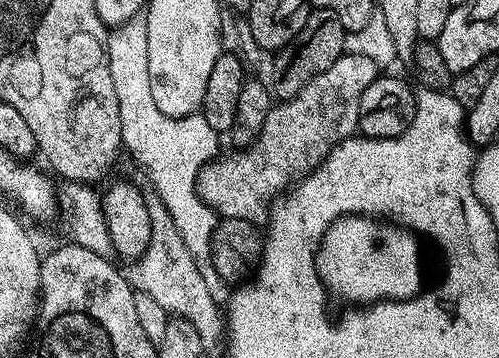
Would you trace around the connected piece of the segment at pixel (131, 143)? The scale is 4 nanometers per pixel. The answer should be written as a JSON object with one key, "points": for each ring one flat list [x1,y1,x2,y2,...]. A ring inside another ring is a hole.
{"points":[[135,19,128,22,127,25,121,26,117,30,118,35,108,41,108,64,110,67,110,84,116,87,116,99,120,103,120,127,122,128,122,144,125,152,130,152,140,164,146,168,146,177,154,184,154,189,158,192,157,200,166,208,168,215,172,219,172,223,176,227,176,231,180,235,180,239,184,243,184,247,190,254,194,256,194,261,197,265,211,265,212,254,210,252,210,239,214,236,214,227,216,224,215,210,211,209,206,204,205,200,200,196,200,181,198,185,198,169,202,169,214,156,218,153,218,141,220,141,220,134,212,127,208,127,208,119,204,119,201,112,193,113,187,117,173,117,172,115,164,115,164,111,160,111,160,107,156,107,156,99,152,99,152,87,150,86,150,77,147,75,148,71,148,39,146,38,146,27,141,20]]}

